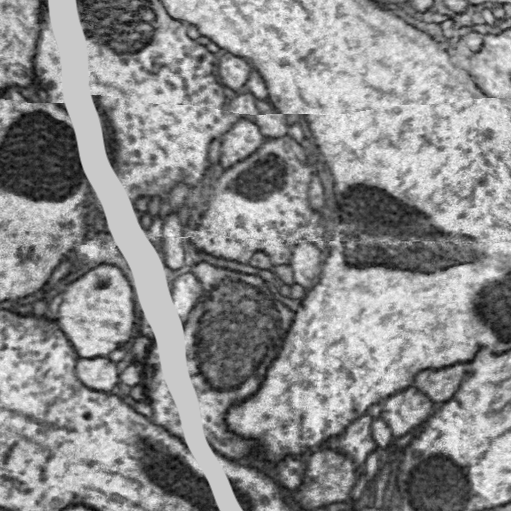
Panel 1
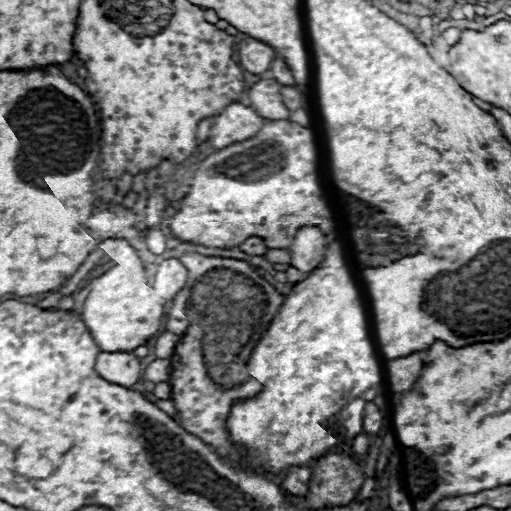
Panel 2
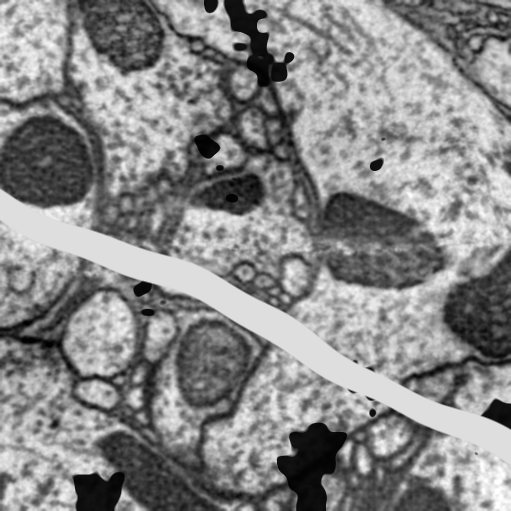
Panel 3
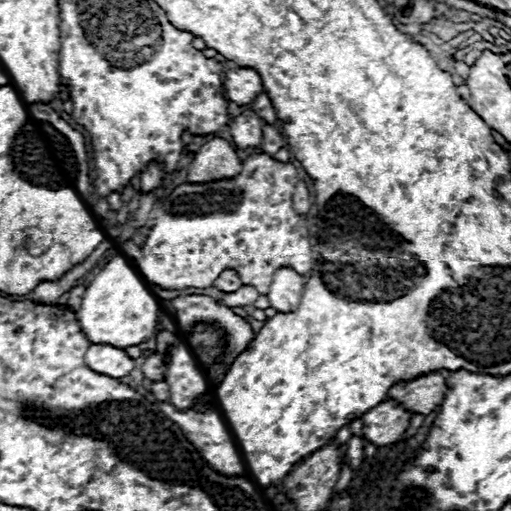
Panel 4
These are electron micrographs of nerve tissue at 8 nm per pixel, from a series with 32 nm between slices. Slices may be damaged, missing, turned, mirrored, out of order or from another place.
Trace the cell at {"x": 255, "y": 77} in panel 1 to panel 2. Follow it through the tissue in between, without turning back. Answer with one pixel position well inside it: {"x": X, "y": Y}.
{"x": 281, "y": 72}

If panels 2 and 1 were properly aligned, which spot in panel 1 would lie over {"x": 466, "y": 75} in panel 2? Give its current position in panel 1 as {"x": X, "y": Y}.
{"x": 484, "y": 80}

